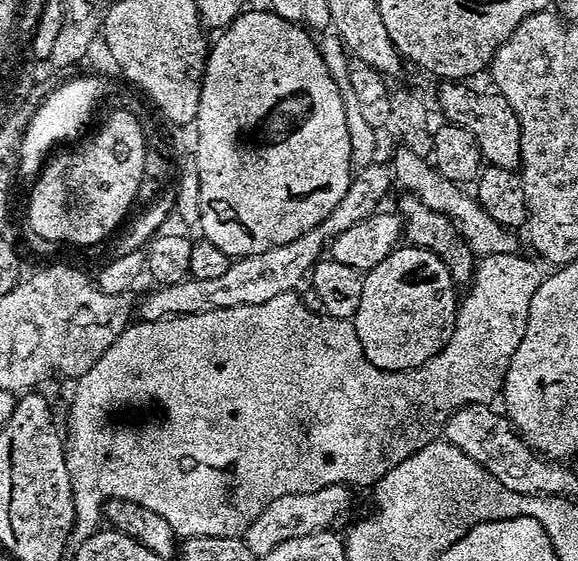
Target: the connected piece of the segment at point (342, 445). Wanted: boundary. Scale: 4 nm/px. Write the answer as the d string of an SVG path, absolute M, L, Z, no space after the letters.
M516 253L486 255L485 257L479 258L476 261L476 269L472 273L472 280L467 288L463 290L462 296L459 298L458 308L456 310L456 326L446 343L446 347L442 347L442 351L438 351L438 355L434 355L434 359L422 363L422 367L403 369L402 371L386 371L385 369L374 367L374 363L370 363L370 359L366 359L366 355L362 351L362 343L358 343L358 335L356 334L355 327L352 326L351 320L327 315L320 316L321 318L315 317L296 298L297 294L295 292L277 295L275 299L270 299L267 303L258 303L257 305L239 305L238 307L226 307L225 309L207 309L201 313L191 313L190 315L182 315L181 317L164 317L161 321L137 320L135 323L129 324L128 328L122 331L122 335L118 335L114 339L114 343L110 343L110 347L106 347L106 351L100 356L98 363L94 363L94 367L90 367L90 371L86 371L78 378L75 382L76 390L72 393L72 406L68 409L68 437L66 433L66 444L62 449L64 465L68 469L68 483L72 498L72 512L74 514L74 520L70 525L71 540L79 543L87 539L87 537L92 536L93 533L101 528L102 499L109 497L130 499L130 503L142 503L142 507L150 507L150 511L162 515L162 519L166 519L166 523L170 523L170 527L175 531L177 538L180 539L185 537L239 537L246 531L246 527L250 527L250 523L254 523L254 519L258 519L258 515L262 515L262 511L266 511L266 507L270 507L270 503L274 503L274 499L282 499L282 495L298 495L299 493L318 491L327 485L346 484L350 487L357 487L356 485L375 486L376 482L380 481L382 475L386 475L386 471L392 468L393 465L402 463L402 459L414 455L414 451L418 451L423 445L433 440L443 430L445 423L448 422L448 417L454 410L461 409L463 405L488 405L491 402L491 397L495 393L497 396L503 390L504 376L510 367L510 359L514 355L514 351L518 351L518 343L522 343L522 335L526 331L526 319L530 315L530 299L534 299L534 291L538 291L542 280L542 273L536 270L535 263L530 258L524 256Z

